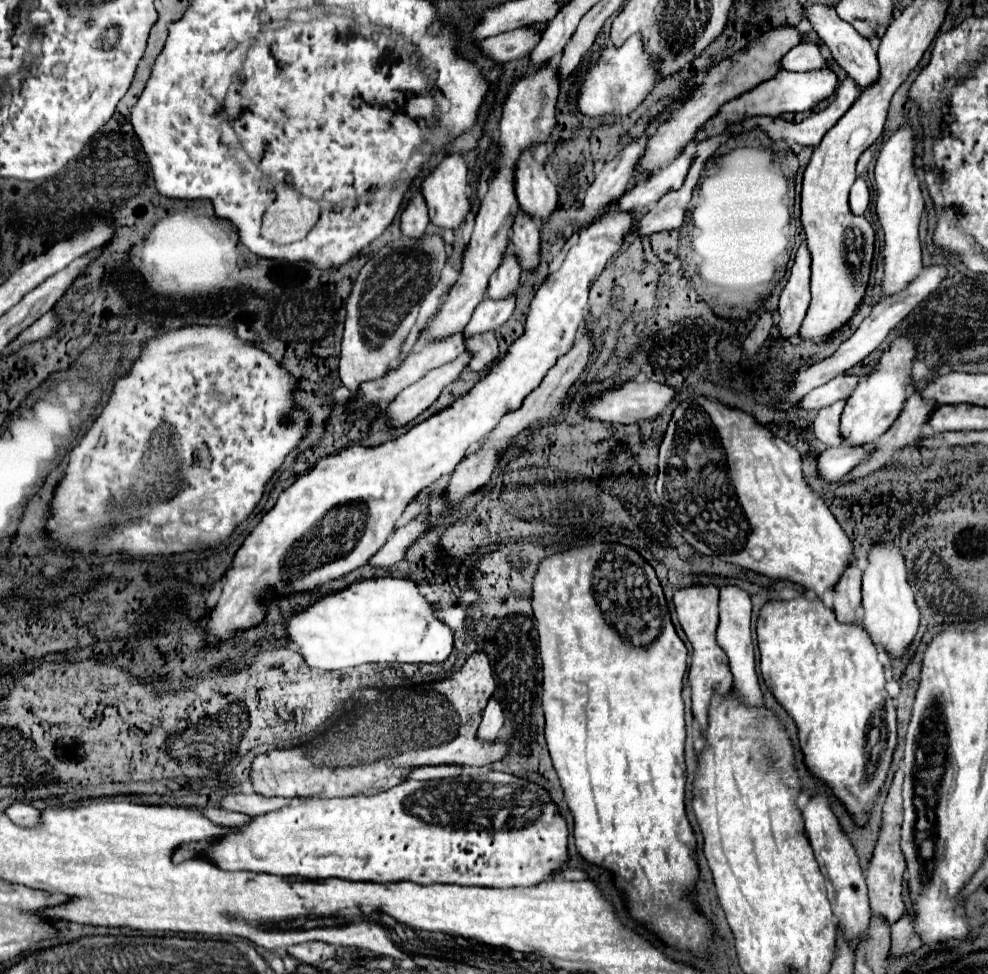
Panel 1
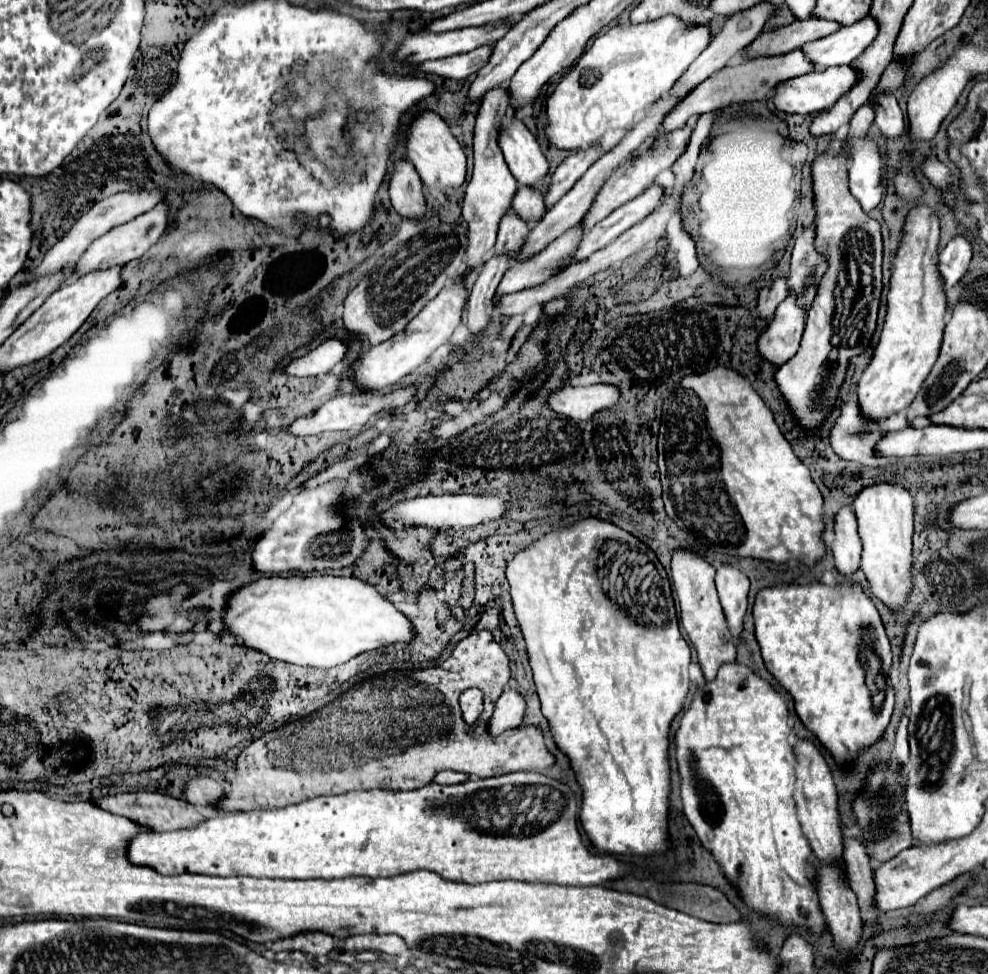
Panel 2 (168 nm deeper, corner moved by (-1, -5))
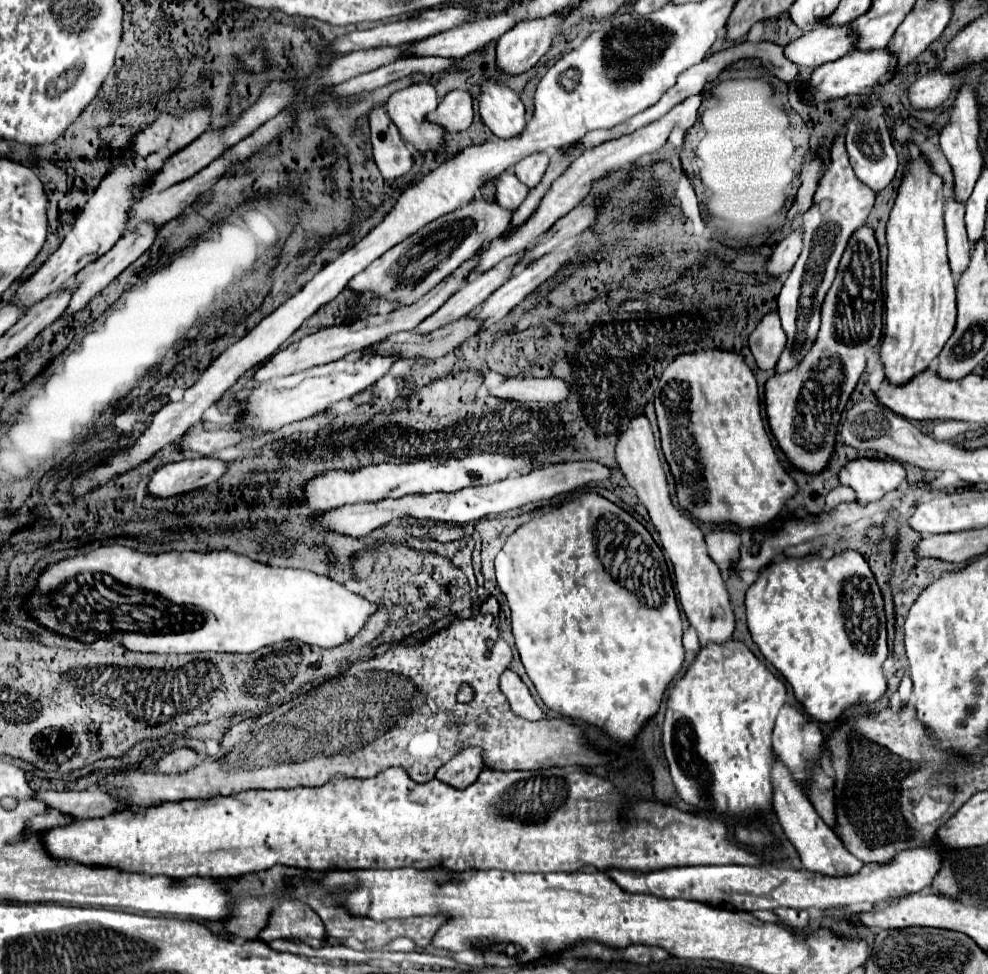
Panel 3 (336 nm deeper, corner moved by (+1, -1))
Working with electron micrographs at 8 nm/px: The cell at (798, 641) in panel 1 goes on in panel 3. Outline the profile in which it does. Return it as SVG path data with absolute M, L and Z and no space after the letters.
M845 551L827 561L817 555L773 561L761 569L757 581L747 589L745 607L749 633L763 657L787 679L797 701L819 723L833 723L843 711L855 705L871 705L885 695L887 679L883 675L883 661L889 647L883 597L869 565L859 553Z

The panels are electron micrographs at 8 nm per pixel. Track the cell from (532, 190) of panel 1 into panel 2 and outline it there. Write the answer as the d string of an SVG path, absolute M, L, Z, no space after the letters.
M517 115L501 125L497 141L519 185L539 185L545 179L549 171L547 159L539 149L535 135Z

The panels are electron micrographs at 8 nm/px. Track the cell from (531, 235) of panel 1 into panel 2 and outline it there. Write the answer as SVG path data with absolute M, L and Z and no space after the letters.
M519 187L513 197L513 209L525 217L525 221L539 221L545 213L543 205L543 191L539 187Z

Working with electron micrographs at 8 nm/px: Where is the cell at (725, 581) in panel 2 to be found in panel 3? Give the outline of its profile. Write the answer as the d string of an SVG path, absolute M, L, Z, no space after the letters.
M723 529L706 535L705 540L708 554L713 557L721 573L723 575L735 573L735 563L739 561L739 547L741 547L739 535L729 529Z

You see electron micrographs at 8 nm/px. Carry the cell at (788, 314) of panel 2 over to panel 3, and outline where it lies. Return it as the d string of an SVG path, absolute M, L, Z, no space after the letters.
M777 311L767 313L749 335L749 349L757 361L759 369L775 369L777 361L787 345L787 335L783 333Z

